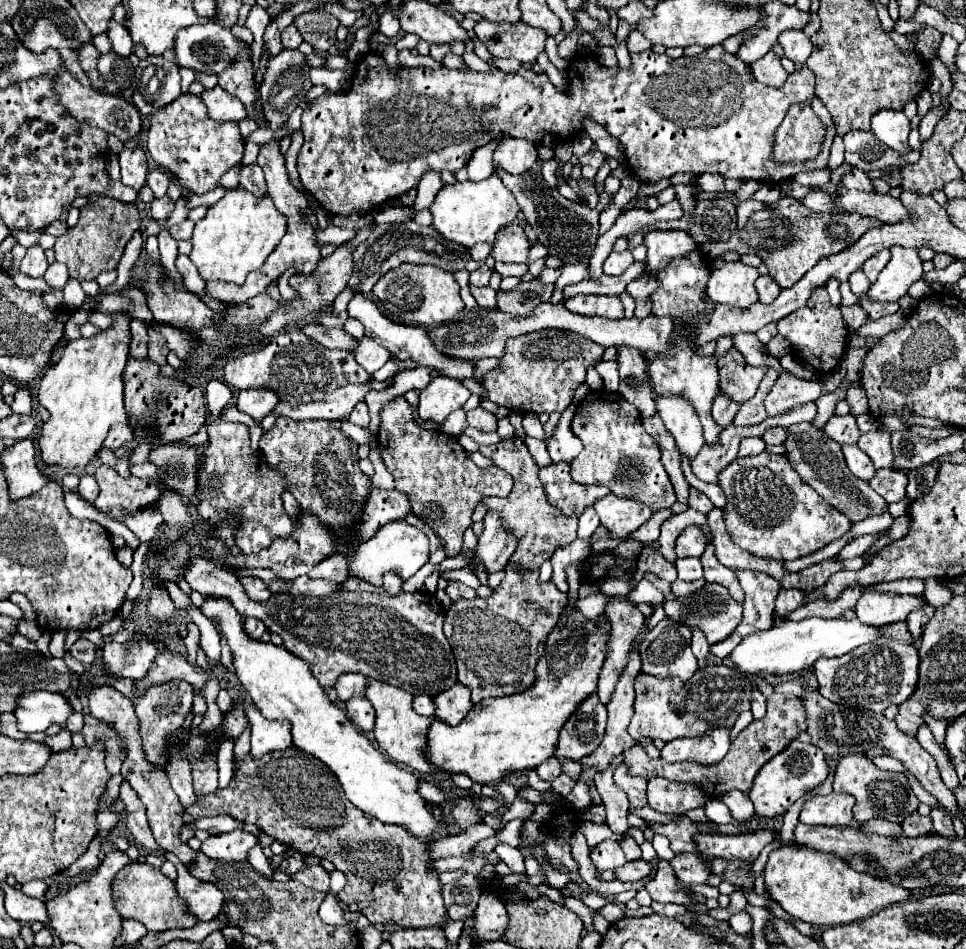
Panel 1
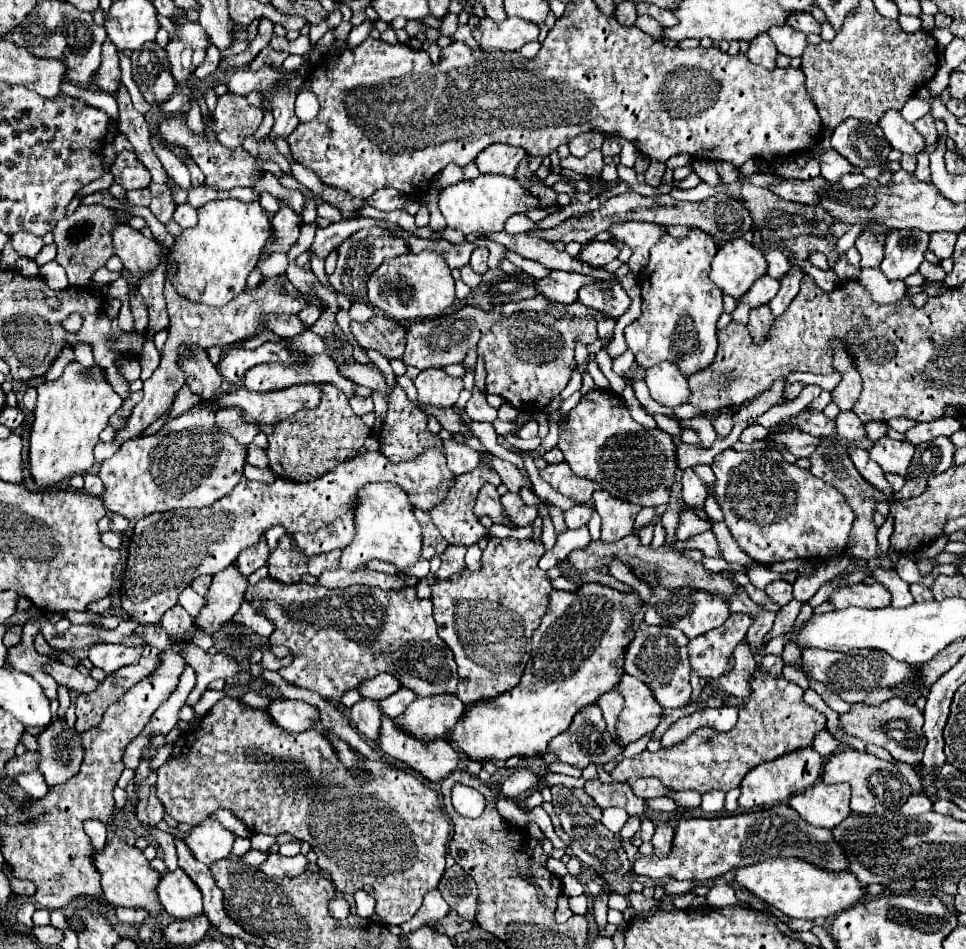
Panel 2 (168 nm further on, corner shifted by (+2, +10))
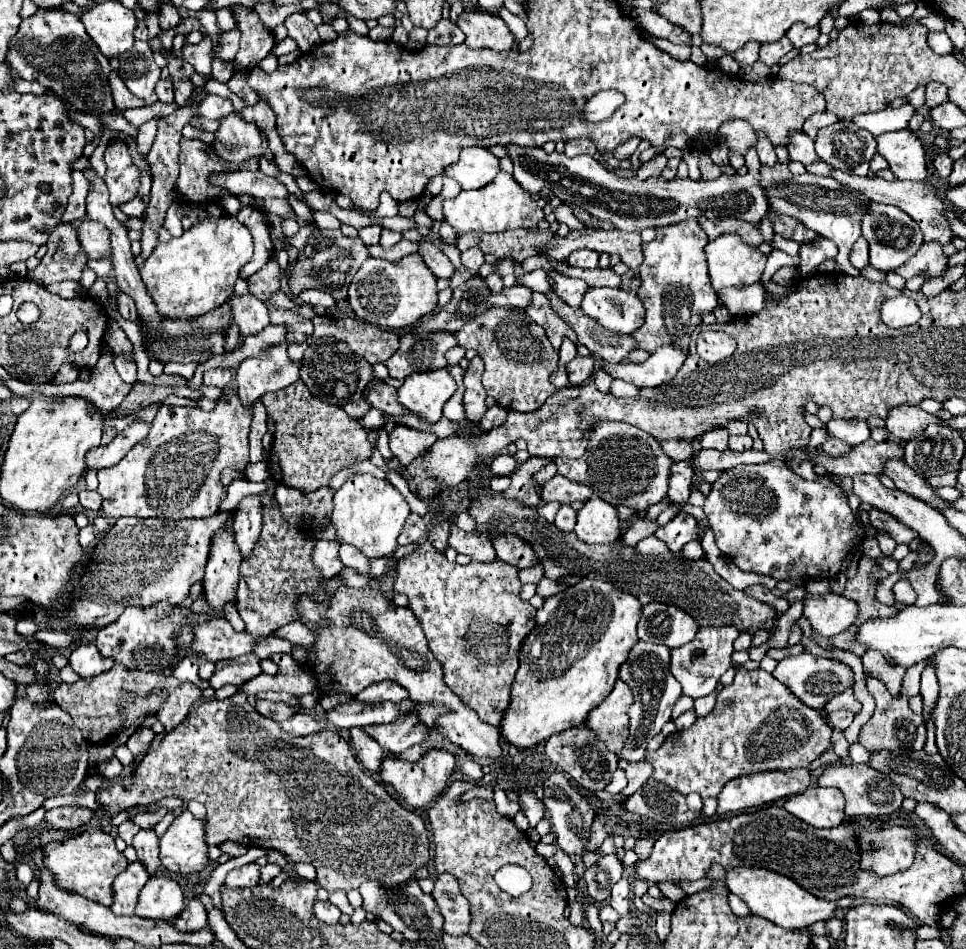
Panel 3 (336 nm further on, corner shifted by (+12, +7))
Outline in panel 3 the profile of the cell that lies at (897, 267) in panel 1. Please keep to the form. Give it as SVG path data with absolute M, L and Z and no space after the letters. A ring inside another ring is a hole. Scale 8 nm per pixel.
M873 203L867 215L863 217L863 237L869 243L871 265L885 273L899 269L923 243L923 233L919 225L905 211L901 211L895 205L881 205L881 203Z

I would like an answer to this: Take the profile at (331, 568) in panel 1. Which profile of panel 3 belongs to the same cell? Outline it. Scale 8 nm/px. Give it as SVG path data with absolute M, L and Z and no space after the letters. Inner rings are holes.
M315 539L315 549L313 549L313 565L323 571L323 577L325 579L331 579L335 577L343 565L337 557L337 551L339 551L339 543L337 541L325 541L325 539Z

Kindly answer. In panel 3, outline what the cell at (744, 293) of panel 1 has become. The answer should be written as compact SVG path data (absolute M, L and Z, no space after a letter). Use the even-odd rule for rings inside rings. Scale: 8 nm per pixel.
M727 233L705 247L709 281L715 291L757 283L765 269L765 255L745 245L737 235Z

